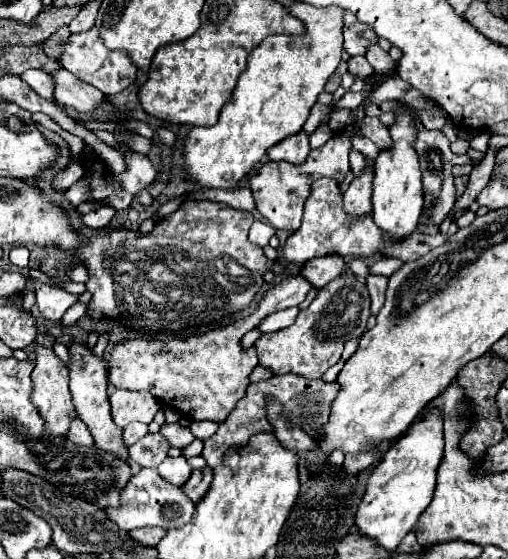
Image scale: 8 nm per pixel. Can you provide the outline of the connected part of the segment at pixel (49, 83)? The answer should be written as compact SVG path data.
M27 69L27 71L21 75L21 79L23 79L31 89L35 89L43 99L53 101L53 105L55 105L57 109L61 109L63 113L67 113L67 111L63 109L63 105L59 105L57 99L53 97L53 79L49 77L49 73L45 73L45 71L41 71L41 69Z

